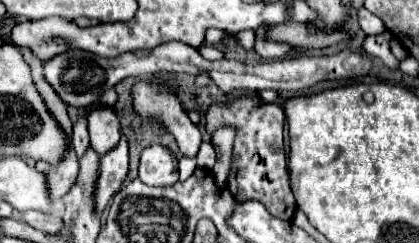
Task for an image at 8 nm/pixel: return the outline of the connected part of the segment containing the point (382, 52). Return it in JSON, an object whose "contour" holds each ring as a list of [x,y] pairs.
{"contour":[[[384,32],[380,36],[366,36],[366,40],[362,42],[362,50],[372,56],[372,58],[380,58],[388,68],[398,68],[398,60],[392,56],[390,52],[390,34]]]}

